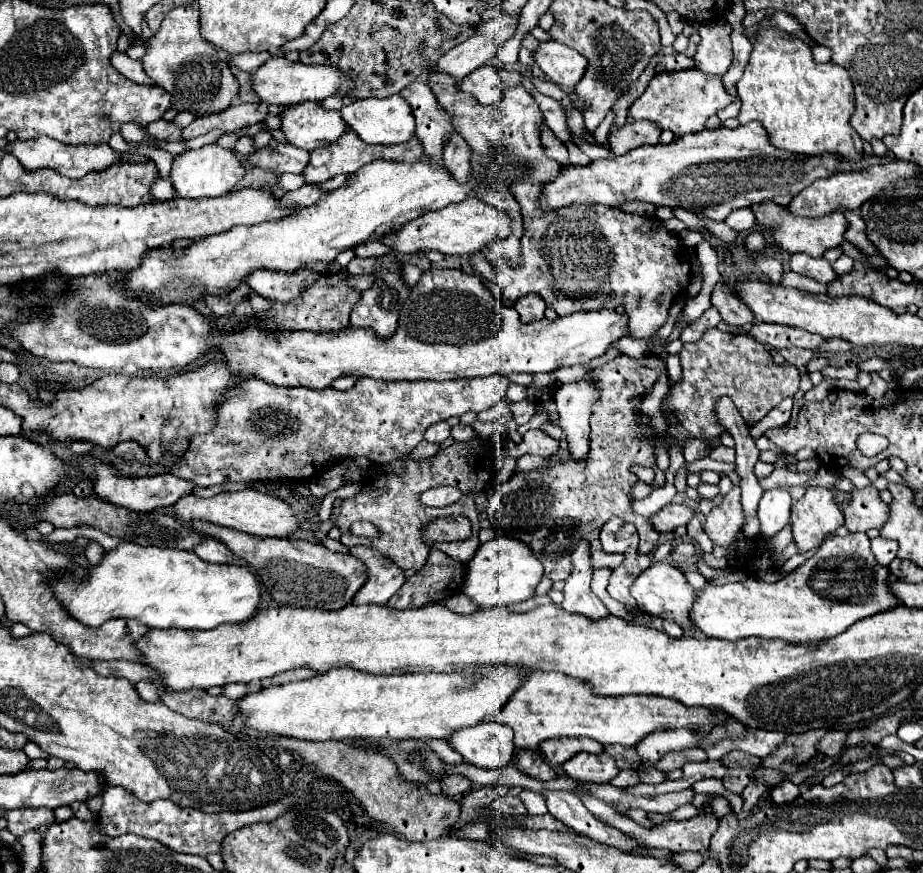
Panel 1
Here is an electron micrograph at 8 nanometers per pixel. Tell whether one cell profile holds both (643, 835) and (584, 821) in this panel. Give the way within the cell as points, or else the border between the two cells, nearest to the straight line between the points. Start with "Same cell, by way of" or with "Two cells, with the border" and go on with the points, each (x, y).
Two cells, with the border (573, 792), (594, 816), (600, 818), (602, 822), (621, 830), (644, 847)

